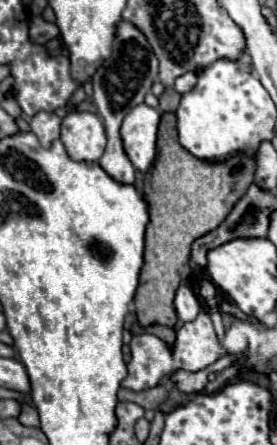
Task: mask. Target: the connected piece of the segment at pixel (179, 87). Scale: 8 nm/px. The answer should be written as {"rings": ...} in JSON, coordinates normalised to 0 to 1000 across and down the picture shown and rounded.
{"rings":[[[668,164],[632,182],[632,204],[653,213],[682,209],[697,196],[704,196],[704,169],[697,164]]]}

